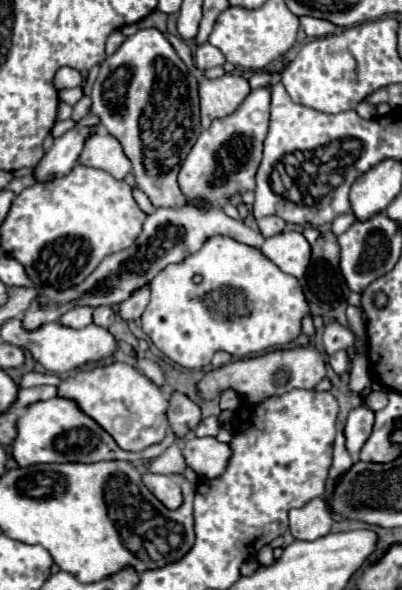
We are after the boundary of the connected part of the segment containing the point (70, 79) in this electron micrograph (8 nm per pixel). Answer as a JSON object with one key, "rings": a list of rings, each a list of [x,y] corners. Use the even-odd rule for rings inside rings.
{"rings":[[[68,66],[60,68],[56,72],[56,76],[54,76],[54,88],[56,90],[76,88],[76,86],[80,86],[80,82],[82,82],[82,74],[78,70],[74,70],[74,68],[68,68]]]}

